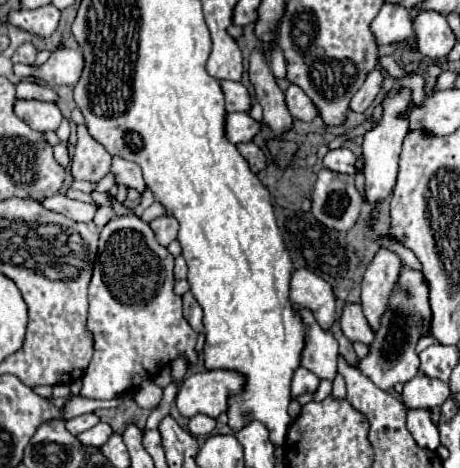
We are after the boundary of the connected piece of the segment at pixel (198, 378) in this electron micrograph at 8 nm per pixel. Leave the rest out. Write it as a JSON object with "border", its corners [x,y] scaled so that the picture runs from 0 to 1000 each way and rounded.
{"border":[[[467,788],[424,797],[398,810],[380,865],[398,891],[420,891],[433,882],[472,891],[493,878],[493,844],[520,840],[528,818],[528,801],[511,793]]]}

